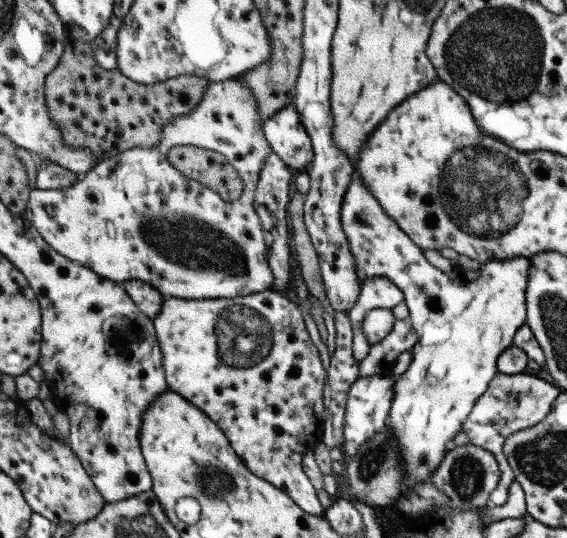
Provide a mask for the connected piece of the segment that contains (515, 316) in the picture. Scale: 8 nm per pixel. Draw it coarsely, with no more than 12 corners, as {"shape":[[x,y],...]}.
{"shape":[[355,170],[360,285],[417,339],[385,422],[405,489],[438,469],[525,324],[530,259],[442,272]]}

